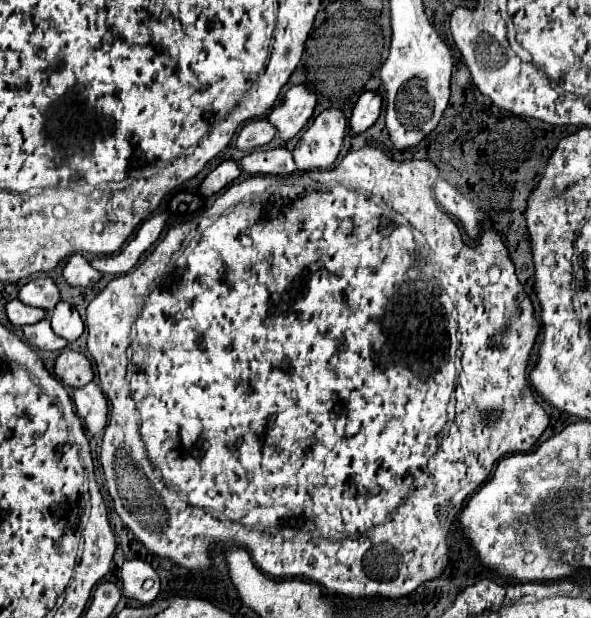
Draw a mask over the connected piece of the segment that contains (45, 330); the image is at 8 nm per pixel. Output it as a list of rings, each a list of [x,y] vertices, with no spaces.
[[[43,319],[43,321],[33,323],[33,325],[25,325],[23,335],[25,335],[25,341],[31,347],[45,349],[45,351],[61,351],[67,345],[65,339],[61,339],[53,333],[53,329],[49,325],[49,319]]]

